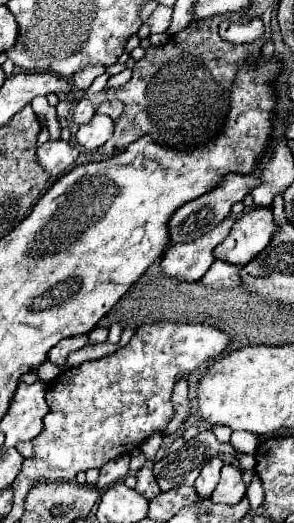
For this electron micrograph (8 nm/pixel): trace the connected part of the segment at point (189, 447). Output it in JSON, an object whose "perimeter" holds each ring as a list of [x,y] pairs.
{"perimeter":[[[202,430],[198,436],[188,440],[180,450],[160,458],[154,464],[154,476],[162,492],[172,490],[174,486],[192,486],[208,462],[208,458],[220,454],[234,454],[232,444],[222,444],[212,430]]]}

